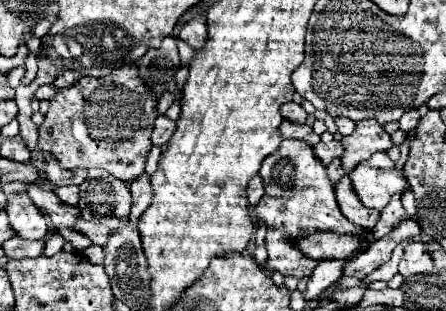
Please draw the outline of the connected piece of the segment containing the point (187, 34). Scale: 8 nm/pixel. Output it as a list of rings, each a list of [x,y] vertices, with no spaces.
[[[194,18],[194,20],[190,20],[190,22],[182,28],[180,38],[182,38],[184,42],[188,42],[194,50],[200,50],[200,48],[204,46],[206,38],[208,38],[208,30],[206,30],[204,18]]]

